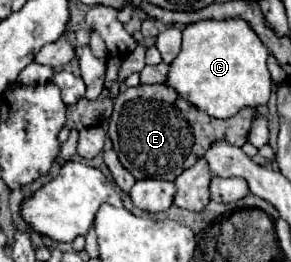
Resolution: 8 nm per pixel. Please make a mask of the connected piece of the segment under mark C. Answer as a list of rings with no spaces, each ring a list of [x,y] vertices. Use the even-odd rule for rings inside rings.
[[[241,18],[201,20],[183,30],[183,48],[171,62],[167,84],[209,116],[231,118],[245,106],[267,104],[271,94],[267,58],[269,50],[249,22]]]

